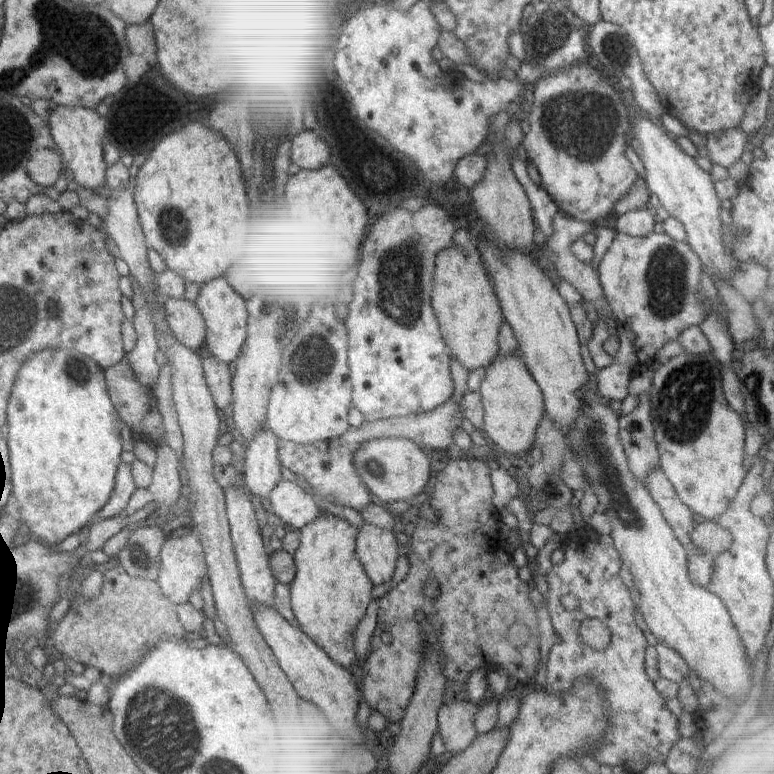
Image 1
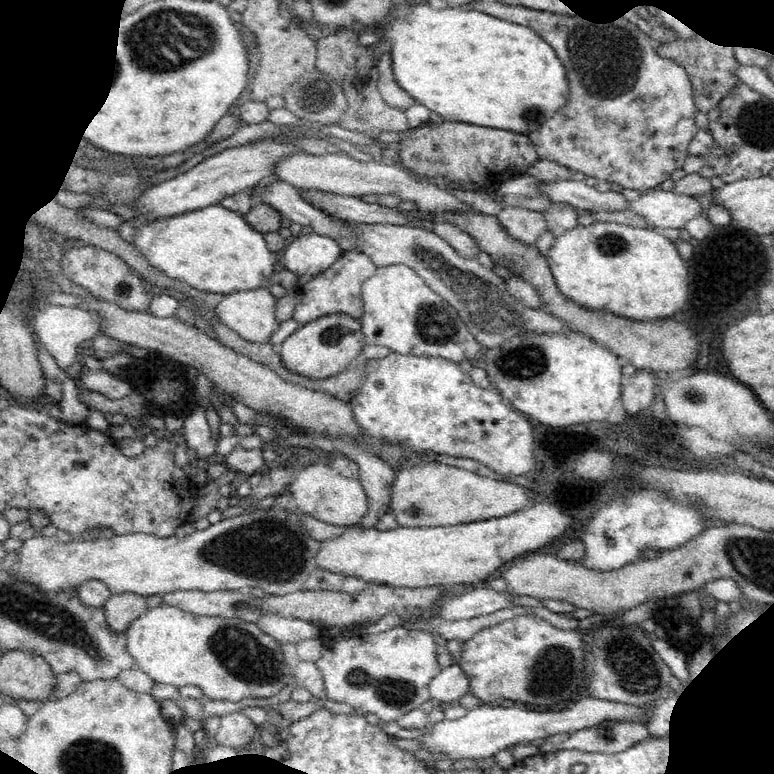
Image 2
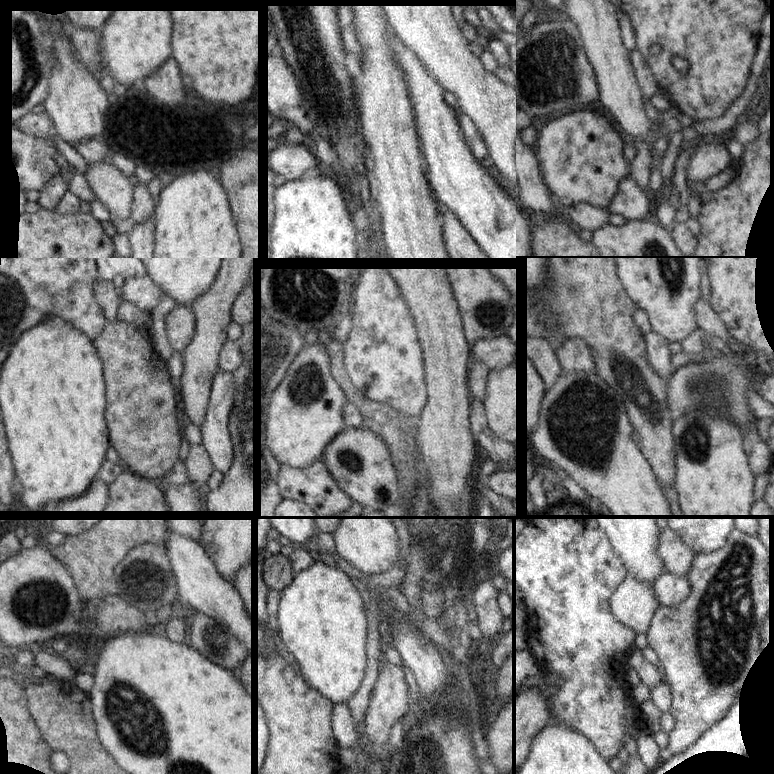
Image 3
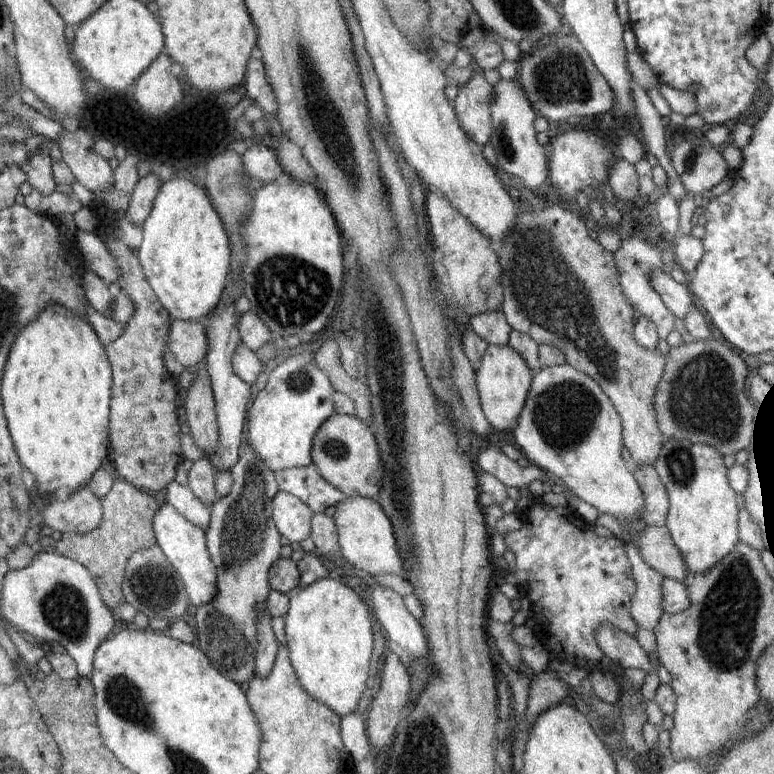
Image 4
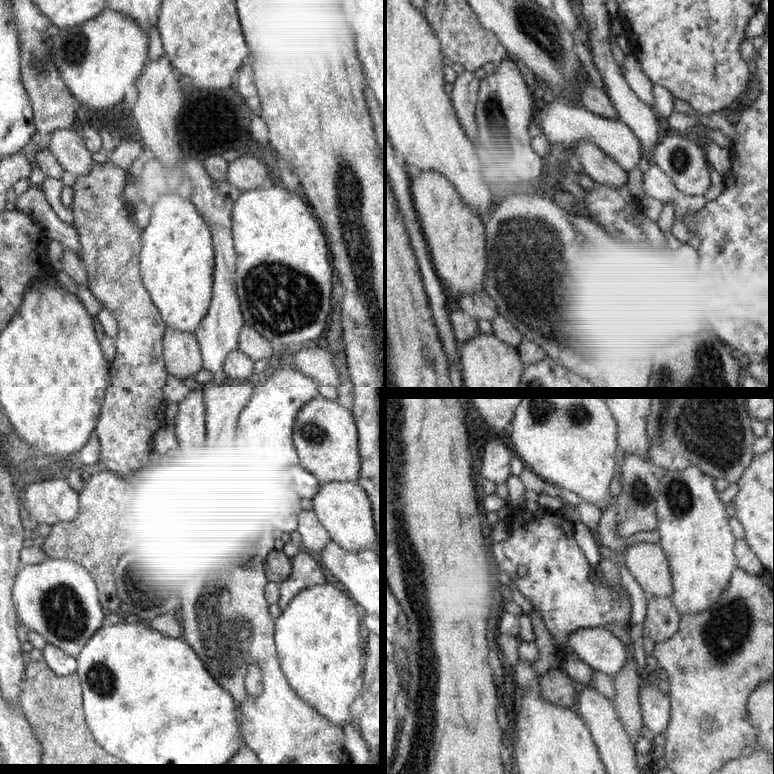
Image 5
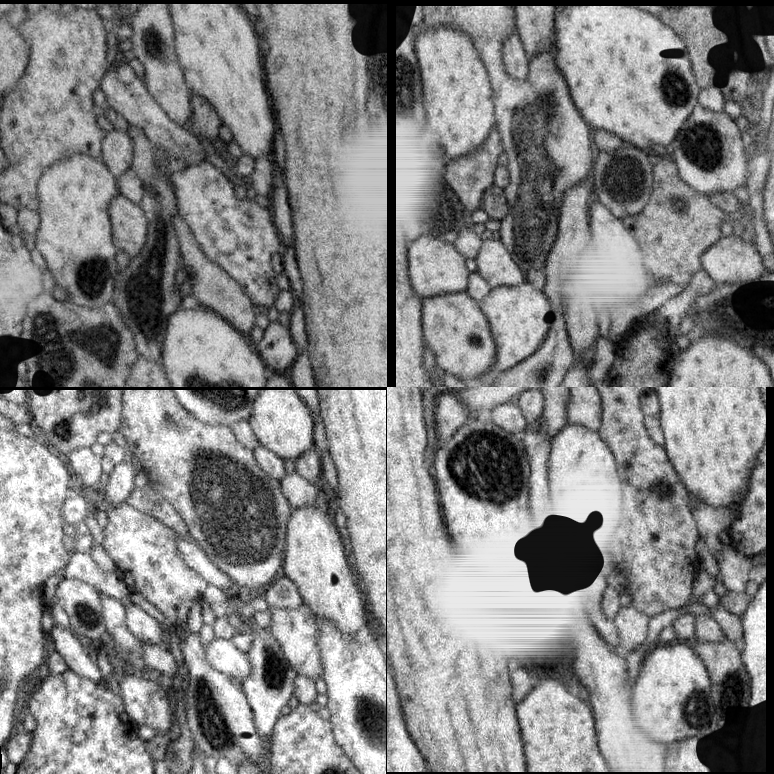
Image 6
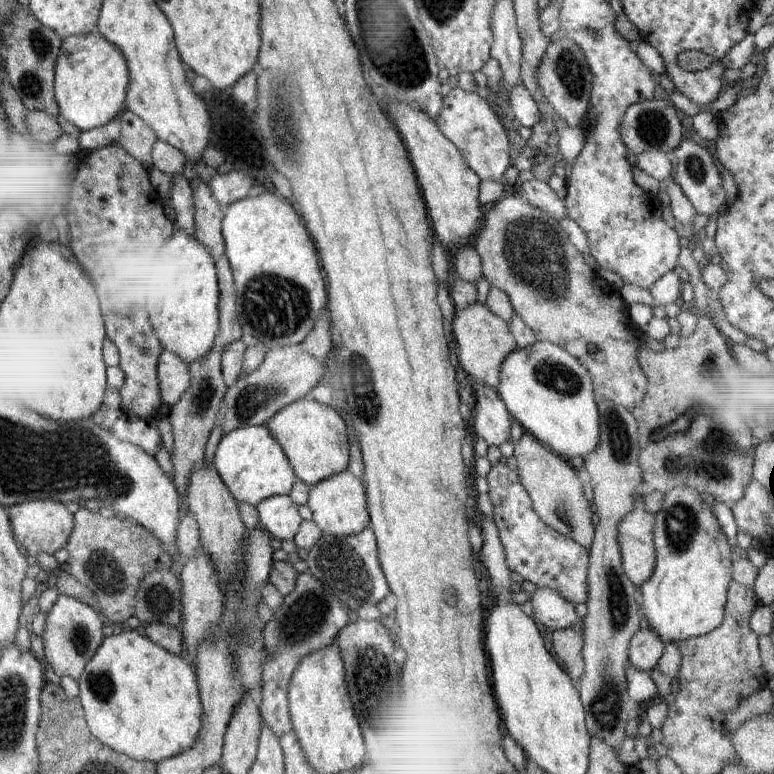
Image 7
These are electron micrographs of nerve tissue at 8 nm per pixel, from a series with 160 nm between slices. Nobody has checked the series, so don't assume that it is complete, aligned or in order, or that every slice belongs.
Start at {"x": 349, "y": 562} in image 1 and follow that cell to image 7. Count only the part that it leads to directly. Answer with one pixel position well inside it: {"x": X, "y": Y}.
{"x": 319, "y": 704}

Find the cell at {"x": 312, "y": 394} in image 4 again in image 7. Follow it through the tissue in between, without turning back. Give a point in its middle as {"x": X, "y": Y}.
{"x": 250, "y": 462}

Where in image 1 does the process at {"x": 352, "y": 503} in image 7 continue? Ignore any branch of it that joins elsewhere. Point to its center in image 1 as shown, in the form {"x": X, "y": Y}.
{"x": 378, "y": 551}

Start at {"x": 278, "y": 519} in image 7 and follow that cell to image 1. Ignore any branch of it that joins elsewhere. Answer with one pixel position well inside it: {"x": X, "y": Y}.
{"x": 291, "y": 503}

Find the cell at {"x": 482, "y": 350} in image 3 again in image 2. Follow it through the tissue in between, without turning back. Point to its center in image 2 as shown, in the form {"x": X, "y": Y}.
{"x": 376, "y": 477}

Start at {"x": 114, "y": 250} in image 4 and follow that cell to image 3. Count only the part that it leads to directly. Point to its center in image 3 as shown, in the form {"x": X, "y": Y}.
{"x": 140, "y": 399}

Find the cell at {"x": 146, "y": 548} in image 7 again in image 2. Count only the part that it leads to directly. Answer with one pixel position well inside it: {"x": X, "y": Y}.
{"x": 353, "y": 65}

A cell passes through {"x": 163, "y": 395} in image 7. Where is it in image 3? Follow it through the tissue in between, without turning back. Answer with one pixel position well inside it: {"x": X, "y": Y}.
{"x": 181, "y": 323}

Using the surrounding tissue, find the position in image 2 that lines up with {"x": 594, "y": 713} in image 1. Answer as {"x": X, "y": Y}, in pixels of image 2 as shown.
{"x": 6, "y": 451}

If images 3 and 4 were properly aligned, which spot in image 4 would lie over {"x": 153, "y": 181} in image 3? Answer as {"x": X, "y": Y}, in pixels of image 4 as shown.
{"x": 142, "y": 170}

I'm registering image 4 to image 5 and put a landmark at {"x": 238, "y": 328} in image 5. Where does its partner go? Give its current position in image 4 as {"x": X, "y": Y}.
{"x": 243, "y": 329}

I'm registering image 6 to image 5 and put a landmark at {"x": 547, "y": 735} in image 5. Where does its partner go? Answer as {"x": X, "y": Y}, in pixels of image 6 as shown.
{"x": 222, "y": 56}

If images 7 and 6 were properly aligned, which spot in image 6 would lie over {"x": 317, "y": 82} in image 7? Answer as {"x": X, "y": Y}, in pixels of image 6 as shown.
{"x": 452, "y": 688}

